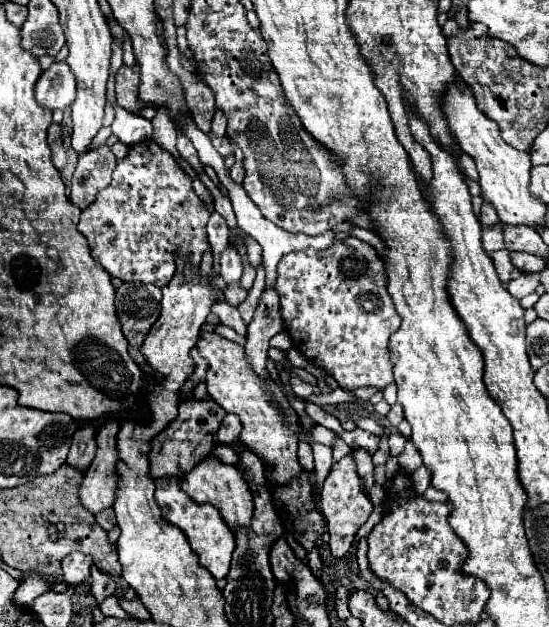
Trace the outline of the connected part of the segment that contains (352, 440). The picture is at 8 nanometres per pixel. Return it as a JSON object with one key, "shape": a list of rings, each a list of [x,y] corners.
{"shape":[[[354,428],[352,432],[340,432],[340,438],[352,448],[352,450],[366,450],[370,454],[374,454],[380,446],[380,438],[366,432],[366,430],[360,430],[360,428]]]}

